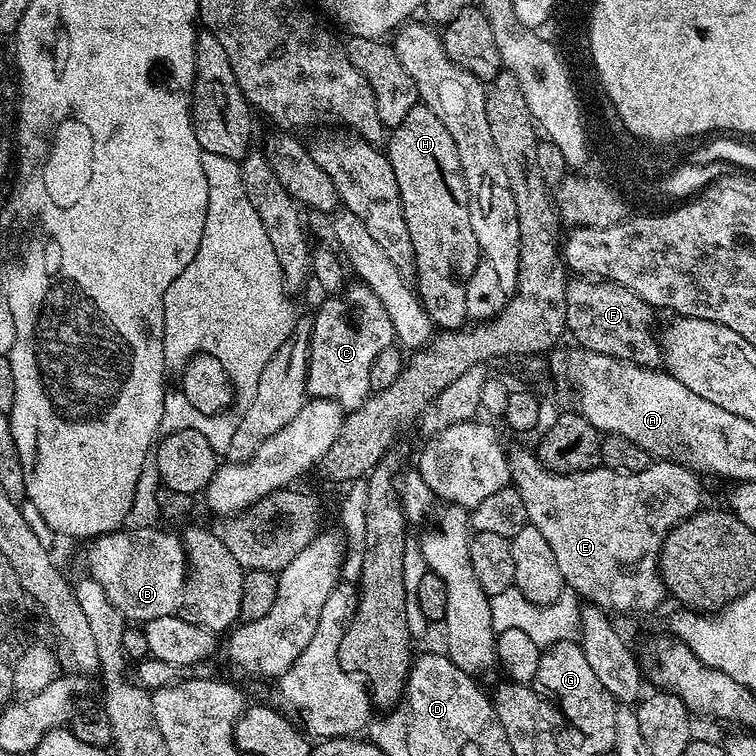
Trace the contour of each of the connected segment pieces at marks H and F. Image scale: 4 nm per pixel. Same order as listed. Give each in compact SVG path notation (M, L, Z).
M417 102L410 114L402 118L400 125L391 129L386 140L386 155L394 170L394 178L398 178L398 194L402 198L406 230L410 230L410 242L414 244L414 286L422 306L437 329L463 328L468 320L466 282L470 282L470 274L474 274L482 255L478 238L470 224L468 187L460 172L460 159L454 146L454 138L450 138L450 130L442 126L442 121L438 119L438 114L434 114L434 110Z
M572 278L566 290L566 322L570 336L577 340L581 349L606 354L610 358L625 360L643 368L656 368L661 363L662 353L657 333L652 333L653 309L638 294L626 290L621 284L612 284L599 278Z

